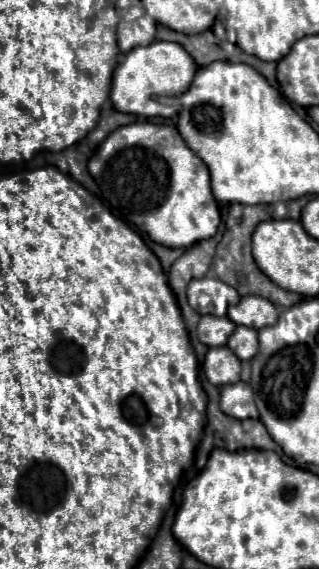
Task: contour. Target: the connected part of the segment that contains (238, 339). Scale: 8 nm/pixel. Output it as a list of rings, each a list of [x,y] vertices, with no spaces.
[[[238,326],[234,330],[234,336],[230,336],[228,340],[228,348],[240,360],[250,360],[258,352],[258,332],[248,326]]]

